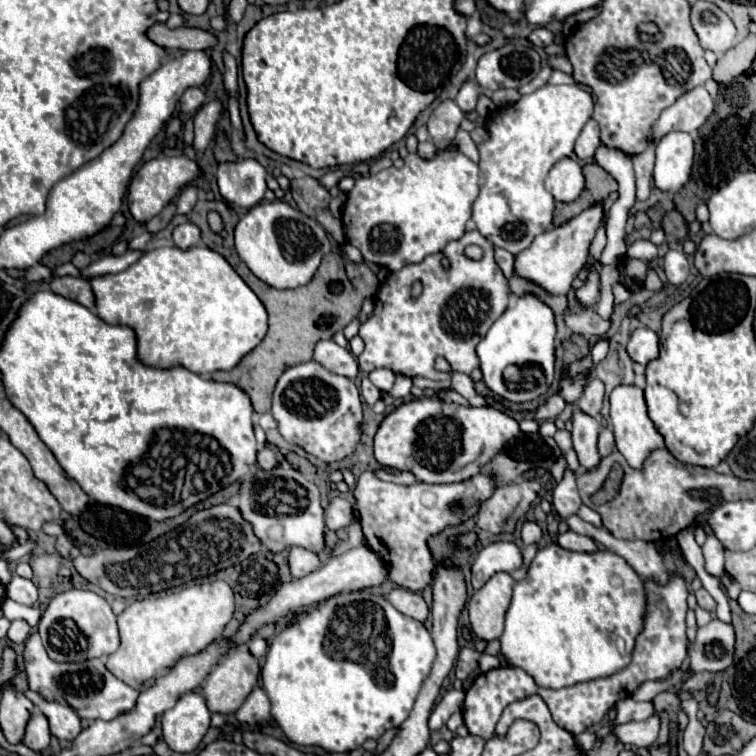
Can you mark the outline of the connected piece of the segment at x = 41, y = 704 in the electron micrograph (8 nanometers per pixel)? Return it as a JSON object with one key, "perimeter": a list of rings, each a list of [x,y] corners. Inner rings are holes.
{"perimeter":[[[28,690],[23,694],[30,699],[38,710],[48,718],[50,722],[50,732],[58,738],[58,740],[74,740],[80,730],[82,730],[82,724],[80,724],[80,716],[66,704],[58,704],[58,702],[48,702],[44,700],[38,692]]]}

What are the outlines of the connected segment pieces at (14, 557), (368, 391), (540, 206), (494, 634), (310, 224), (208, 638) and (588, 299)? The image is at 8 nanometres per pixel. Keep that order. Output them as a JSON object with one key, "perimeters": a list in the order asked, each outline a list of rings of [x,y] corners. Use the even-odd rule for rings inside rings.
{"perimeters":[[[[28,541],[26,546],[24,544],[14,544],[12,548],[2,550],[2,556],[10,562],[29,562],[34,547],[35,543],[32,541]]],[[[362,378],[362,388],[360,388],[360,392],[362,392],[364,400],[366,400],[370,406],[372,406],[376,400],[380,400],[380,398],[382,398],[380,390],[370,382],[370,378]]],[[[546,84],[518,102],[490,114],[490,140],[480,144],[480,172],[484,182],[472,206],[472,220],[494,246],[518,254],[552,224],[554,196],[544,188],[548,170],[566,156],[574,156],[574,142],[592,118],[594,100],[578,84]]],[[[498,572],[470,598],[470,624],[478,638],[490,642],[502,636],[512,588],[514,578],[508,572]]],[[[282,200],[260,202],[250,208],[236,224],[234,236],[236,252],[250,272],[278,290],[308,284],[314,278],[324,254],[332,250],[328,232],[314,218],[308,218]]],[[[212,582],[186,588],[156,600],[136,600],[118,616],[120,648],[106,658],[106,668],[130,686],[144,686],[148,680],[168,672],[180,658],[204,652],[232,620],[234,594],[226,582]]],[[[594,268],[594,270],[592,270],[592,274],[590,274],[590,278],[588,278],[588,280],[584,282],[584,286],[576,292],[578,302],[580,302],[580,304],[584,304],[586,308],[594,306],[594,304],[598,302],[598,296],[600,296],[598,286],[600,286],[600,280],[598,280],[598,272],[596,272],[596,268]]]]}

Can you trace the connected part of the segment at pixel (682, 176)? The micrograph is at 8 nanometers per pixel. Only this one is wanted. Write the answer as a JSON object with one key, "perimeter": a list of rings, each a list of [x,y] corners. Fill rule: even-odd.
{"perimeter":[[[670,132],[656,146],[654,182],[662,192],[678,192],[690,178],[694,142],[686,132]]]}

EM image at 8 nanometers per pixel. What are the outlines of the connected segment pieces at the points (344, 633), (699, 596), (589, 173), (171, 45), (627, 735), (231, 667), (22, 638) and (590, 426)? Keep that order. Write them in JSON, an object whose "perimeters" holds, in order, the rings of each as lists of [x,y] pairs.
{"perimeters":[[[[368,590],[342,592],[342,594],[330,596],[328,600],[320,602],[316,608],[308,610],[304,614],[304,618],[300,618],[298,622],[282,628],[274,636],[274,640],[272,640],[270,648],[268,648],[268,656],[266,656],[264,668],[262,668],[262,684],[264,684],[264,692],[268,694],[268,698],[272,702],[272,708],[274,708],[272,718],[284,730],[288,740],[292,740],[296,744],[304,744],[304,746],[322,746],[328,752],[352,752],[354,748],[362,746],[364,740],[368,740],[368,738],[378,740],[384,734],[384,730],[396,728],[396,726],[400,726],[404,722],[404,718],[408,718],[408,714],[412,712],[412,706],[416,702],[416,696],[420,692],[420,686],[422,686],[424,678],[430,672],[430,666],[432,666],[434,658],[436,658],[436,650],[434,650],[432,638],[430,638],[428,630],[424,628],[424,624],[400,614],[386,598],[376,596],[376,594],[368,592]]],[[[704,588],[696,590],[696,600],[698,600],[698,606],[700,606],[700,608],[704,608],[704,610],[708,610],[708,612],[714,612],[714,610],[716,610],[714,598],[712,598]]],[[[586,164],[584,166],[584,178],[586,188],[582,192],[612,192],[612,188],[618,188],[618,184],[612,184],[612,176],[604,176],[604,170],[598,164]]],[[[162,24],[152,26],[148,32],[150,40],[168,48],[168,50],[210,50],[218,44],[218,38],[202,28],[166,28]]],[[[654,712],[648,720],[642,722],[628,722],[622,724],[614,730],[614,734],[624,742],[624,744],[636,744],[638,748],[646,748],[650,746],[656,738],[658,738],[658,730],[660,730],[662,718],[658,712]]],[[[246,646],[236,648],[226,656],[222,656],[222,660],[212,668],[212,672],[208,674],[202,686],[210,712],[220,712],[220,714],[236,712],[244,704],[248,694],[258,686],[258,678],[260,678],[260,664]]],[[[14,620],[10,624],[10,630],[8,630],[8,638],[16,644],[24,644],[30,636],[30,626],[26,620]]],[[[576,410],[572,412],[572,438],[574,438],[574,450],[578,454],[578,460],[580,460],[580,466],[590,472],[590,470],[596,470],[602,456],[598,454],[598,432],[600,432],[600,426],[598,422]]]]}

